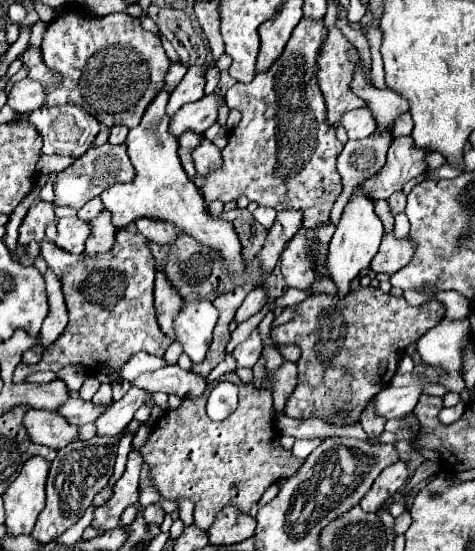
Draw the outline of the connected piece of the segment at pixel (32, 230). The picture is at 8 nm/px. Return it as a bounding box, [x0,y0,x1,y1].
[19,200,57,246]

